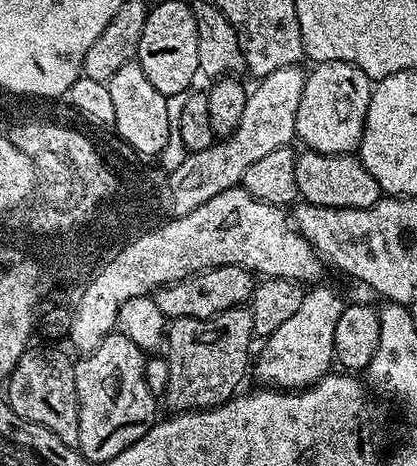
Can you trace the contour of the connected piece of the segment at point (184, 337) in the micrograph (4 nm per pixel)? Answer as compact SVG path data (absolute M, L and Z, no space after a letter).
M249 308L229 309L201 321L180 317L168 325L168 387L166 405L175 414L214 409L231 400L239 392L238 384L245 379L252 365L250 341L255 340Z

